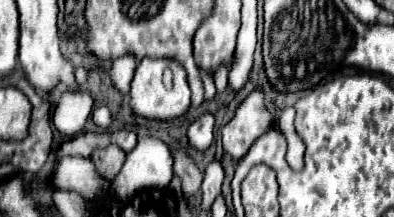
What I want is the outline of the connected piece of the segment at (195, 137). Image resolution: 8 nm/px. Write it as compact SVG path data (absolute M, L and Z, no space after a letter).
M210 114L200 116L196 122L190 124L190 128L188 128L188 132L186 132L188 144L190 144L194 150L198 150L198 152L204 152L206 148L210 148L212 140L214 140L214 136L212 136L212 128L214 128L214 125L214 116L210 116Z

